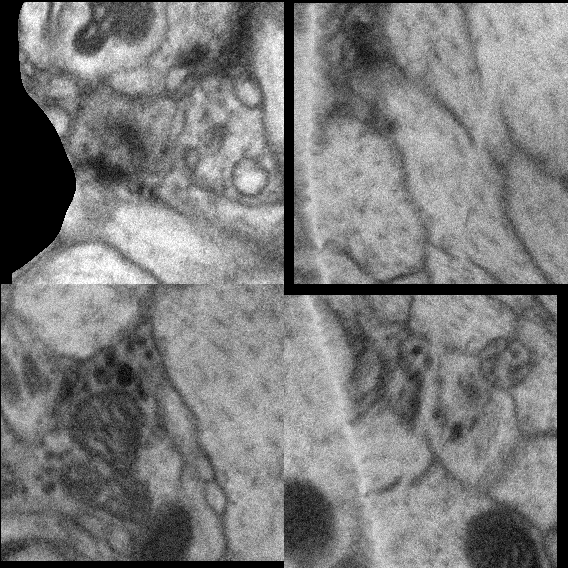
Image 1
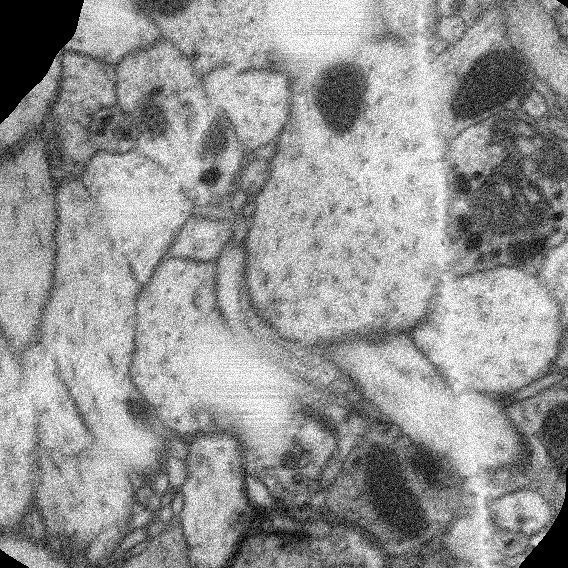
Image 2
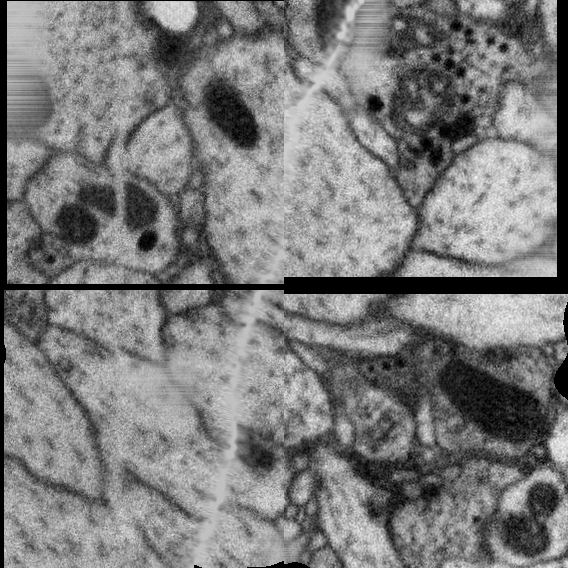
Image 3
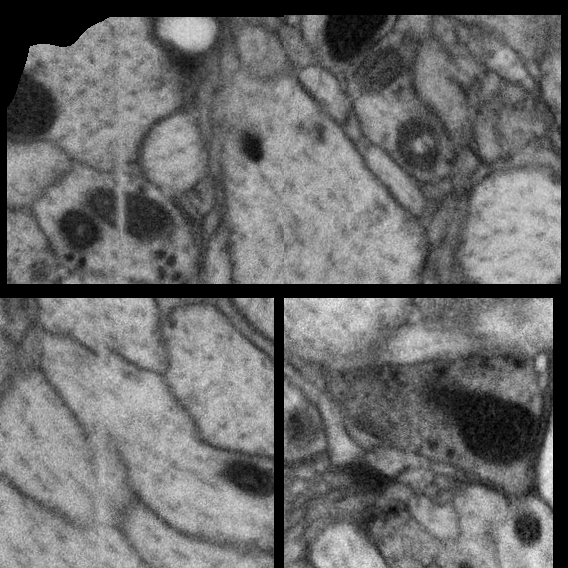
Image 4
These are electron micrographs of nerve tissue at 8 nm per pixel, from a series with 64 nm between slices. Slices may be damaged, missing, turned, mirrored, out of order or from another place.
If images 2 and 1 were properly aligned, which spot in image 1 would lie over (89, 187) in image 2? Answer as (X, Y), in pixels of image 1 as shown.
(500, 303)

